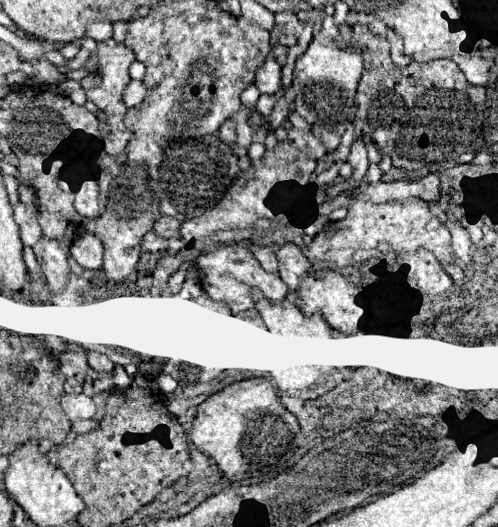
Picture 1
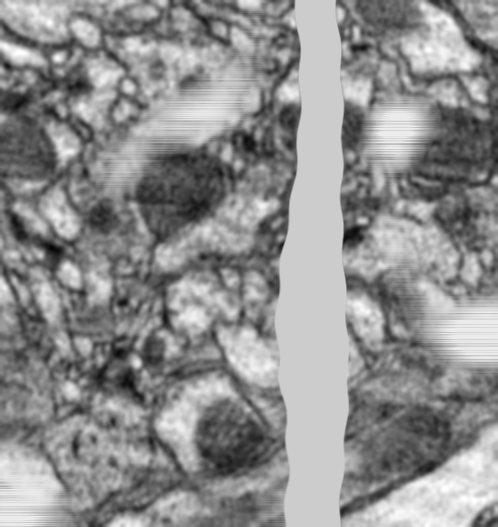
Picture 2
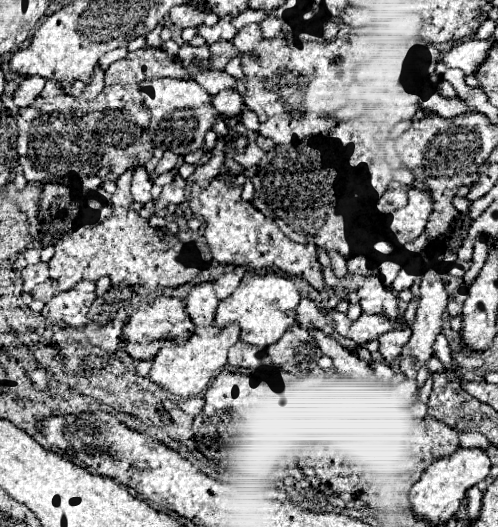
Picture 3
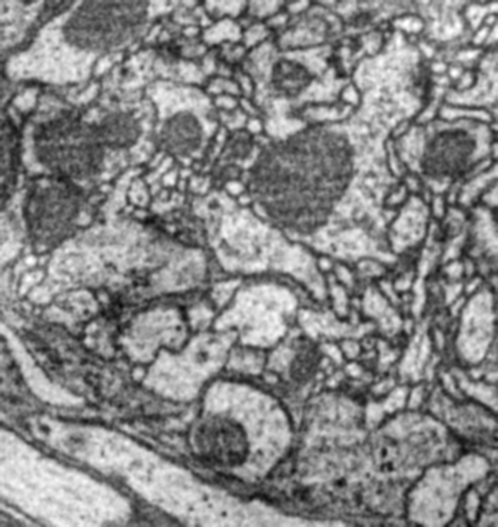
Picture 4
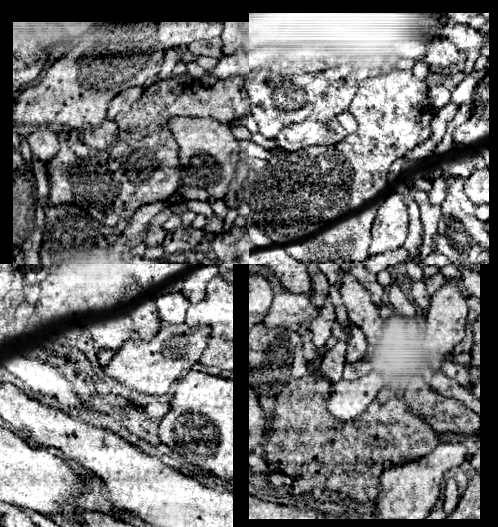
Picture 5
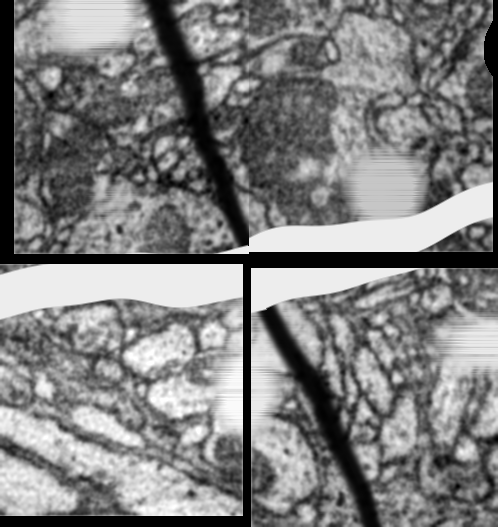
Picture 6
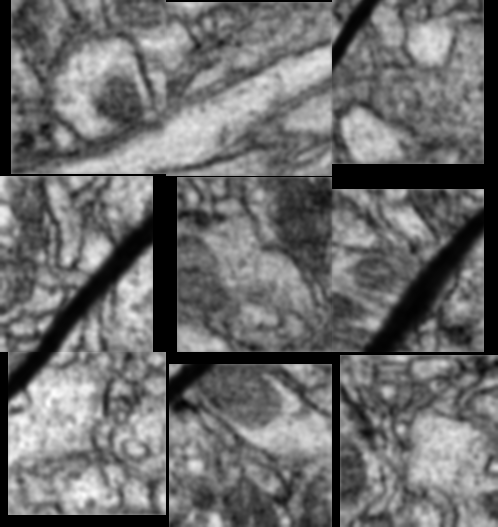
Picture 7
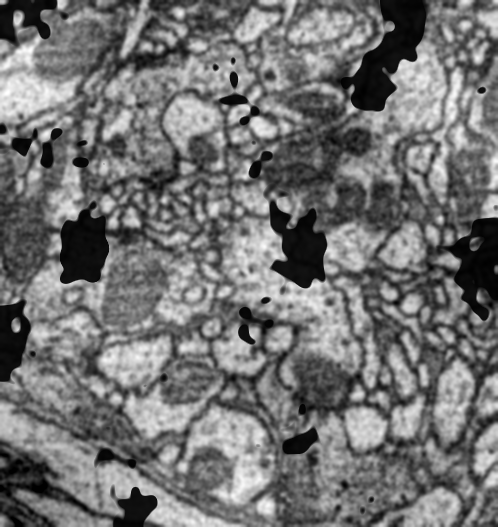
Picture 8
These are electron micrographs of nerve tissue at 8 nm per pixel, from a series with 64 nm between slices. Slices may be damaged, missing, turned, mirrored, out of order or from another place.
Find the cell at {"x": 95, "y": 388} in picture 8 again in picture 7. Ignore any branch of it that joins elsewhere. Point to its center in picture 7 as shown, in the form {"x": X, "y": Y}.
{"x": 226, "y": 16}

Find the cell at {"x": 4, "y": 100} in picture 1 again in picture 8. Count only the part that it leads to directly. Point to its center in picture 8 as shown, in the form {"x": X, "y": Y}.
{"x": 419, "y": 156}

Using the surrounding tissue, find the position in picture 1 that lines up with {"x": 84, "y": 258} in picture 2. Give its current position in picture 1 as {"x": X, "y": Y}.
{"x": 106, "y": 234}

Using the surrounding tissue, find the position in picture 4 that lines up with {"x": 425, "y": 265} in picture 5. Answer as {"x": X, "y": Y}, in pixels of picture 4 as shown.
{"x": 451, "y": 288}

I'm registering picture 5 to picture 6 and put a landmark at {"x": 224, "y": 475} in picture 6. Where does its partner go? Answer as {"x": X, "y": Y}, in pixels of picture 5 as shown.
{"x": 178, "y": 464}

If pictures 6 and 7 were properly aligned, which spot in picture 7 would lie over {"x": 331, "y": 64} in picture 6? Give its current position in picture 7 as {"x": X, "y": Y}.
{"x": 494, "y": 475}

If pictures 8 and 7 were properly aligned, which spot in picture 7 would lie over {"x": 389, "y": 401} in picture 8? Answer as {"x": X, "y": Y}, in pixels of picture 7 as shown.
{"x": 406, "y": 20}

